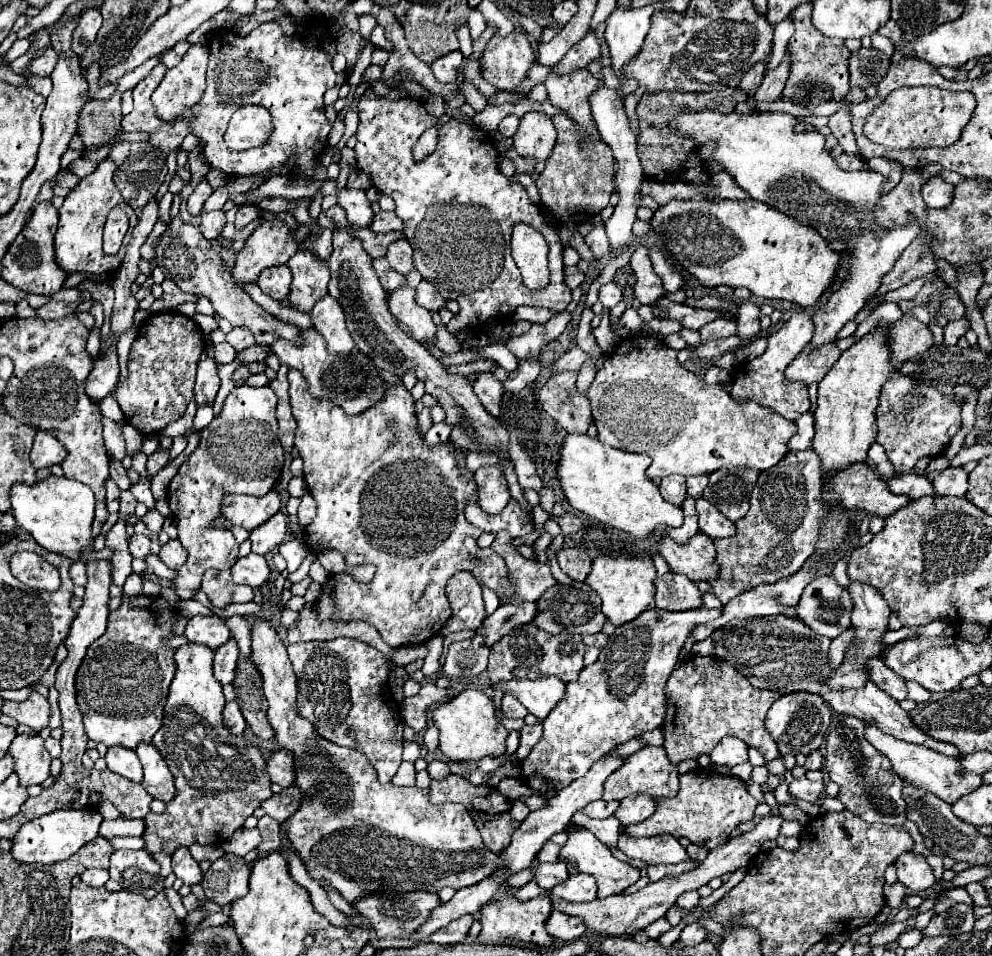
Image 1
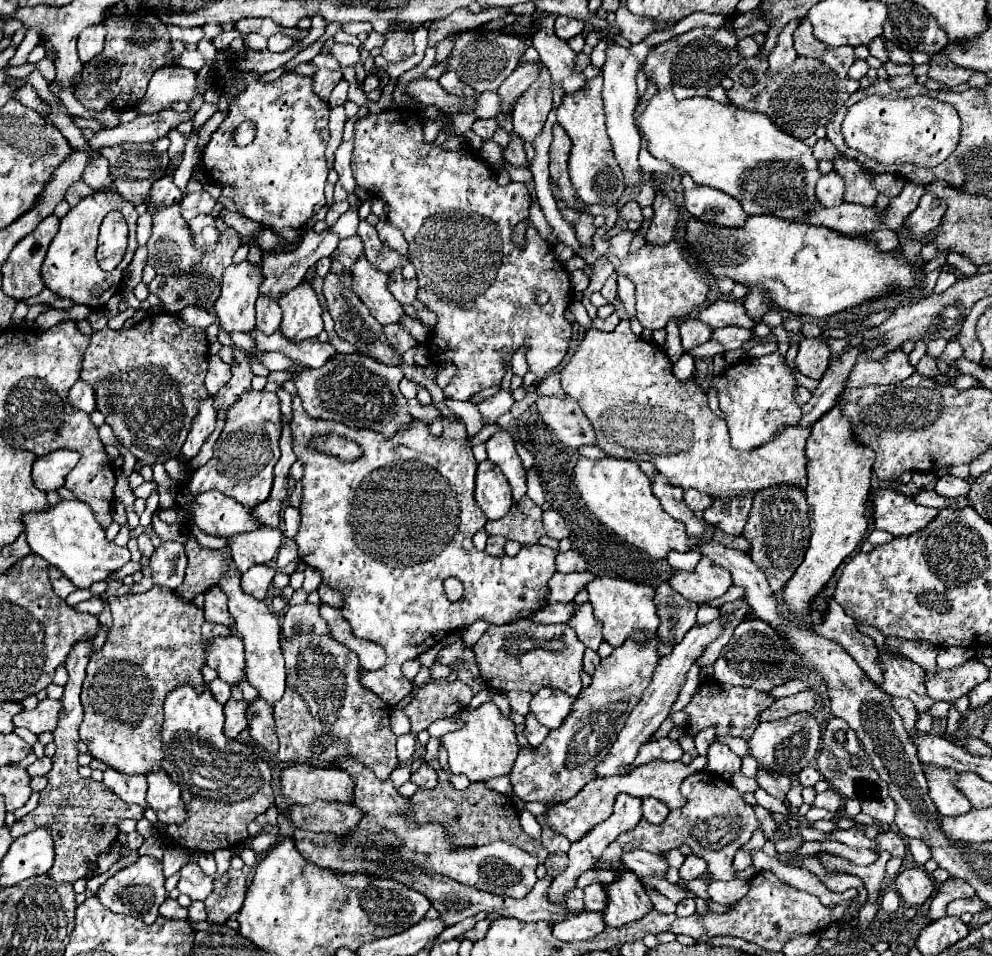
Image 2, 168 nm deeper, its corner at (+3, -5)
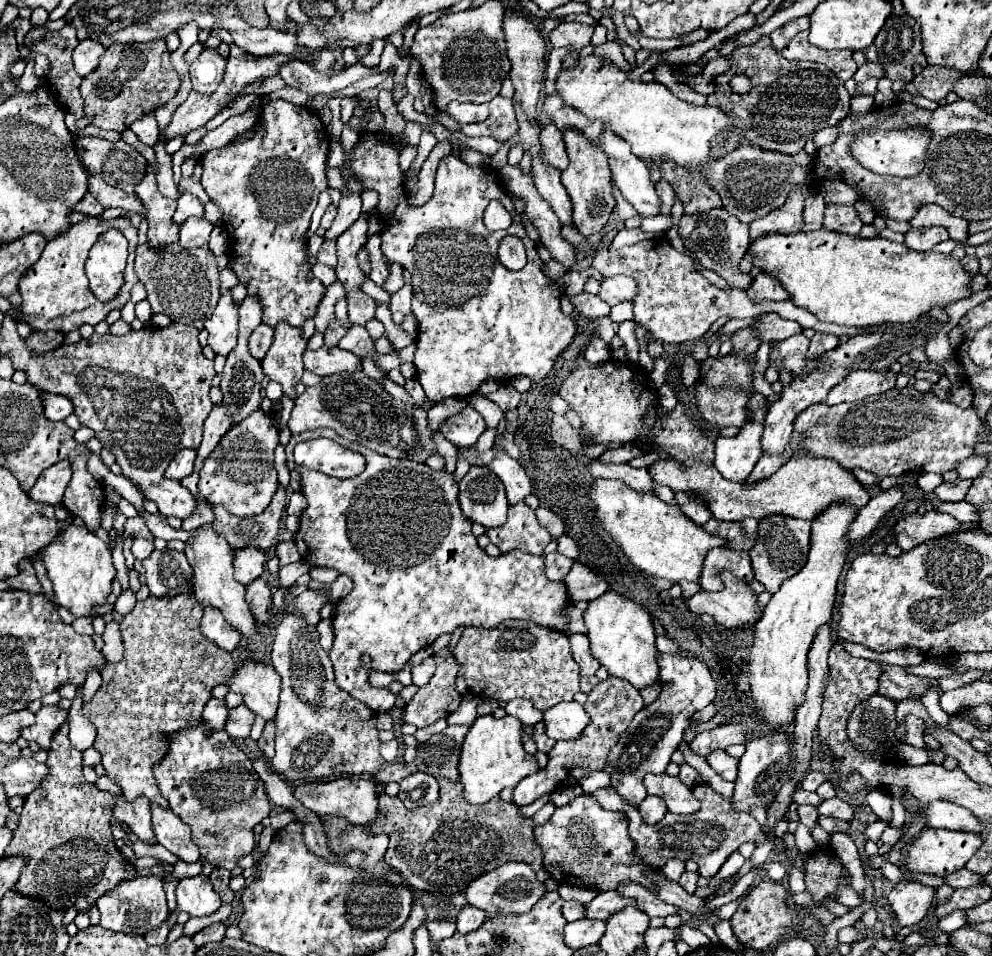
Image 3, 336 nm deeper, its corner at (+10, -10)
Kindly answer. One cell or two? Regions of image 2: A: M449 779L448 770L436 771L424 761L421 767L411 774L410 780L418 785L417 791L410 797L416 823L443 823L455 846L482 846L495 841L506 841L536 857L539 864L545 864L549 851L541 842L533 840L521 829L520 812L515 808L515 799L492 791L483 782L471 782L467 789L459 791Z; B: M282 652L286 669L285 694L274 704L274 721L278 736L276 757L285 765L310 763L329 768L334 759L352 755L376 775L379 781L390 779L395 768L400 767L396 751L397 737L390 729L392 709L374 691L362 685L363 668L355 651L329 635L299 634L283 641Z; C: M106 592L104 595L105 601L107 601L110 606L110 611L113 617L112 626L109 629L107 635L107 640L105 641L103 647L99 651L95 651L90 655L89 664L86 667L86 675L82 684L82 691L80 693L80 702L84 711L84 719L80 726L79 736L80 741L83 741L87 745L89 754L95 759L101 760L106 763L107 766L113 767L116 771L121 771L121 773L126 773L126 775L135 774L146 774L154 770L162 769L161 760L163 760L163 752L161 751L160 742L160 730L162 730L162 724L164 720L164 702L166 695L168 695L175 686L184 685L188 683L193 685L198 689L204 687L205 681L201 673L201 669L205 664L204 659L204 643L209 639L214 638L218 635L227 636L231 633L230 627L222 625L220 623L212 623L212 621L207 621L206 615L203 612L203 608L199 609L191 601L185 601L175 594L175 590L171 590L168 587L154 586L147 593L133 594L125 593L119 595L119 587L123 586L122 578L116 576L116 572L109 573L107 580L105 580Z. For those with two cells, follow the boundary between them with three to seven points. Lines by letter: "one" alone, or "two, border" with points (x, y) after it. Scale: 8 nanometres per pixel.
A: two, border (436, 771), (437, 781), (434, 786), (429, 788), (425, 786), (418, 787)
B: one
C: one

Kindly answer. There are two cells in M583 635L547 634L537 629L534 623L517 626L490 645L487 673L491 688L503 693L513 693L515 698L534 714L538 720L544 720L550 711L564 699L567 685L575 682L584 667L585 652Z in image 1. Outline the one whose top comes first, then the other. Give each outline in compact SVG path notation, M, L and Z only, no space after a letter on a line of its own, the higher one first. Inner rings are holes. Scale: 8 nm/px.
M534 623L517 626L494 645L490 645L487 665L490 685L512 679L537 679L544 676L560 678L568 685L575 682L585 668L583 663L585 649L583 635L569 634L566 631L556 635L547 634L544 630L537 629Z
M544 676L537 679L523 678L503 681L491 688L503 693L515 694L515 698L518 698L528 713L534 714L541 721L550 714L558 702L564 699L567 684L560 678Z

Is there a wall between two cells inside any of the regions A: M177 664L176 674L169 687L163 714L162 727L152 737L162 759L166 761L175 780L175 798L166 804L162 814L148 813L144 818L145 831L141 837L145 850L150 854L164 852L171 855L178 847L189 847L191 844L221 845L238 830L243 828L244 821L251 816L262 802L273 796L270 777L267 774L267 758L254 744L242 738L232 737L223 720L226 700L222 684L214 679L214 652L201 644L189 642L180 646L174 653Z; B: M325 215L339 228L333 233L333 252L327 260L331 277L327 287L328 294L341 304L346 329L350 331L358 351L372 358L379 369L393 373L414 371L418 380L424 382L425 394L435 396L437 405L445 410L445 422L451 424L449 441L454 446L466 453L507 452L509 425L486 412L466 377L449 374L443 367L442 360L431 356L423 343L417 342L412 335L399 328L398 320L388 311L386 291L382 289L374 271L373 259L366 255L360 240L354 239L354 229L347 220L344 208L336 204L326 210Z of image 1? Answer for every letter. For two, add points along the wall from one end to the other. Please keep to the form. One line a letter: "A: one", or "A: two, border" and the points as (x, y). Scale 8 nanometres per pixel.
A: one
B: one

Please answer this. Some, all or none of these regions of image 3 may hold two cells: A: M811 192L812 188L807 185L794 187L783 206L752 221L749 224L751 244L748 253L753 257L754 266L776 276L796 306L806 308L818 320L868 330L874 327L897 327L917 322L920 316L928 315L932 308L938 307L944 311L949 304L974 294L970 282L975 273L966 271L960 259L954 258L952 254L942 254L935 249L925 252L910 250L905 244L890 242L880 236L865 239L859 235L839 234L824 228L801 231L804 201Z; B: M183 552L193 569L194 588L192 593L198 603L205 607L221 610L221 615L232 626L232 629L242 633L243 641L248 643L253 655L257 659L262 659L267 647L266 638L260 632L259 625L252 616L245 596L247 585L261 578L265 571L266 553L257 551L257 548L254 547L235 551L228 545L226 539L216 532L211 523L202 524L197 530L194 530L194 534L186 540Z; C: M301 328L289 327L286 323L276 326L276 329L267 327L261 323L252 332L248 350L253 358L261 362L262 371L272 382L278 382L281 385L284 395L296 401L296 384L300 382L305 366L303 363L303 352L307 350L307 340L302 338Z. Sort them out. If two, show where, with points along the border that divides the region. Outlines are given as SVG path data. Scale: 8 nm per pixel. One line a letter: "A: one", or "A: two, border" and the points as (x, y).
A: two, border (800, 231), (787, 234), (777, 232), (764, 235), (751, 242)
B: two, border (235, 551), (232, 562), (232, 575), (246, 585)
C: two, border (274, 329), (271, 344), (261, 363)

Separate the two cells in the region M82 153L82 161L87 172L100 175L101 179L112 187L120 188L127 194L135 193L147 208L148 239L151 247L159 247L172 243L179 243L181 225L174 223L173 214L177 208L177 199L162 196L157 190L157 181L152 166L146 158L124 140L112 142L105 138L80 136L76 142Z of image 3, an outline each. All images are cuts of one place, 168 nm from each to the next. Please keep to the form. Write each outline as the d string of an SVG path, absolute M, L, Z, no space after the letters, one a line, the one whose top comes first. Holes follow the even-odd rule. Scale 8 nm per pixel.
M80 136L76 142L76 146L80 148L82 153L82 161L87 172L91 175L100 175L101 179L112 187L120 188L127 194L134 193L136 184L140 183L140 179L145 176L149 163L146 158L130 146L124 140L116 140L112 142L105 138L97 138L91 136Z
M147 166L145 176L134 189L147 208L148 239L151 247L179 243L181 225L174 223L173 214L177 208L177 199L162 196L157 190L157 181L152 166Z

